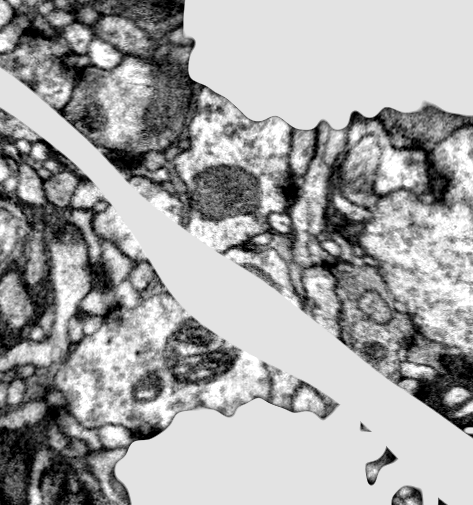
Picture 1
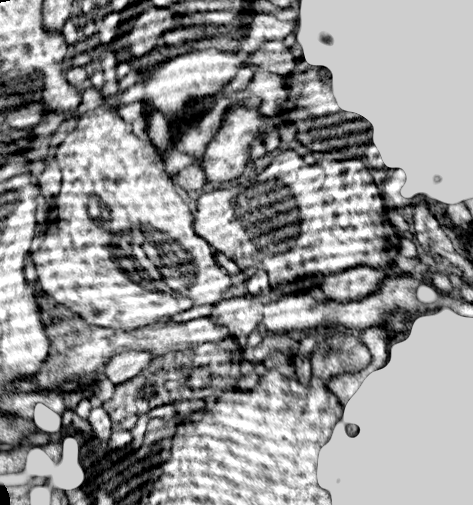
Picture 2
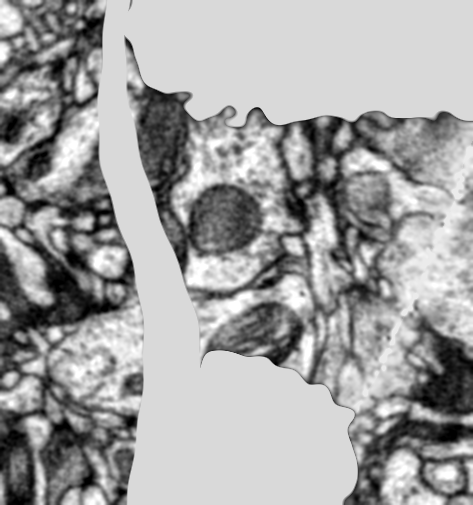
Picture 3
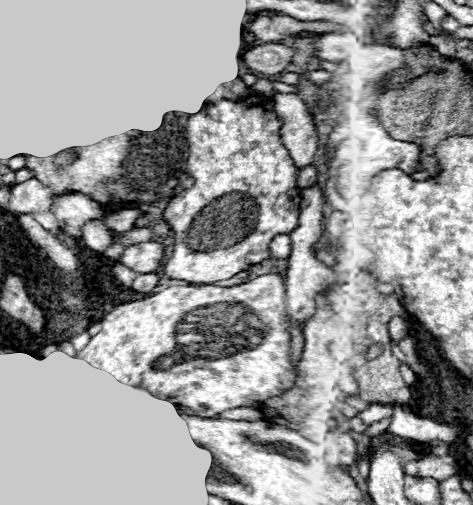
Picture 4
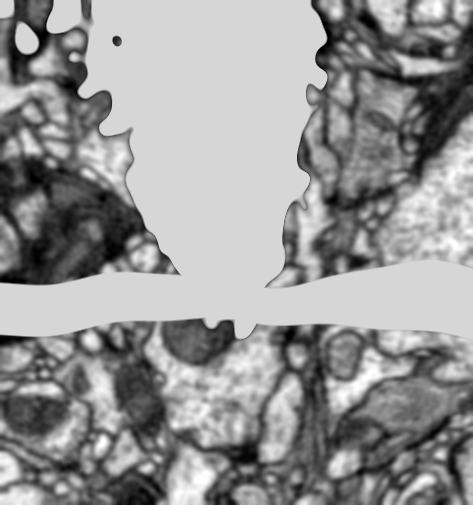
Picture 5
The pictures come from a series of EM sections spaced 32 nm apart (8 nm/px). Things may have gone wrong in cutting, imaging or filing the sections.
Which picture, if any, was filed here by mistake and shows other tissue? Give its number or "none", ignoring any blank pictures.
none

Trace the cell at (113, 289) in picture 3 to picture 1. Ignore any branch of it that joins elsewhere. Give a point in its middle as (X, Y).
(142, 275)

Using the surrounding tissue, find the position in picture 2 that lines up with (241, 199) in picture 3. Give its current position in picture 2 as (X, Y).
(291, 231)

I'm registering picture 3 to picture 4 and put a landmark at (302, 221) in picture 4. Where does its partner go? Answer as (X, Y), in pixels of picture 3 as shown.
(313, 228)

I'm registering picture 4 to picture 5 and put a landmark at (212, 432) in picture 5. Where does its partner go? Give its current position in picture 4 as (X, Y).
(234, 119)

